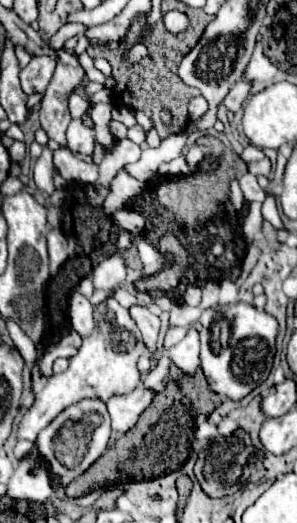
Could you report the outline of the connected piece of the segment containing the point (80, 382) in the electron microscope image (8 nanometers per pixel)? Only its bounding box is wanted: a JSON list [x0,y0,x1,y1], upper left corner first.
[19,299,145,439]

